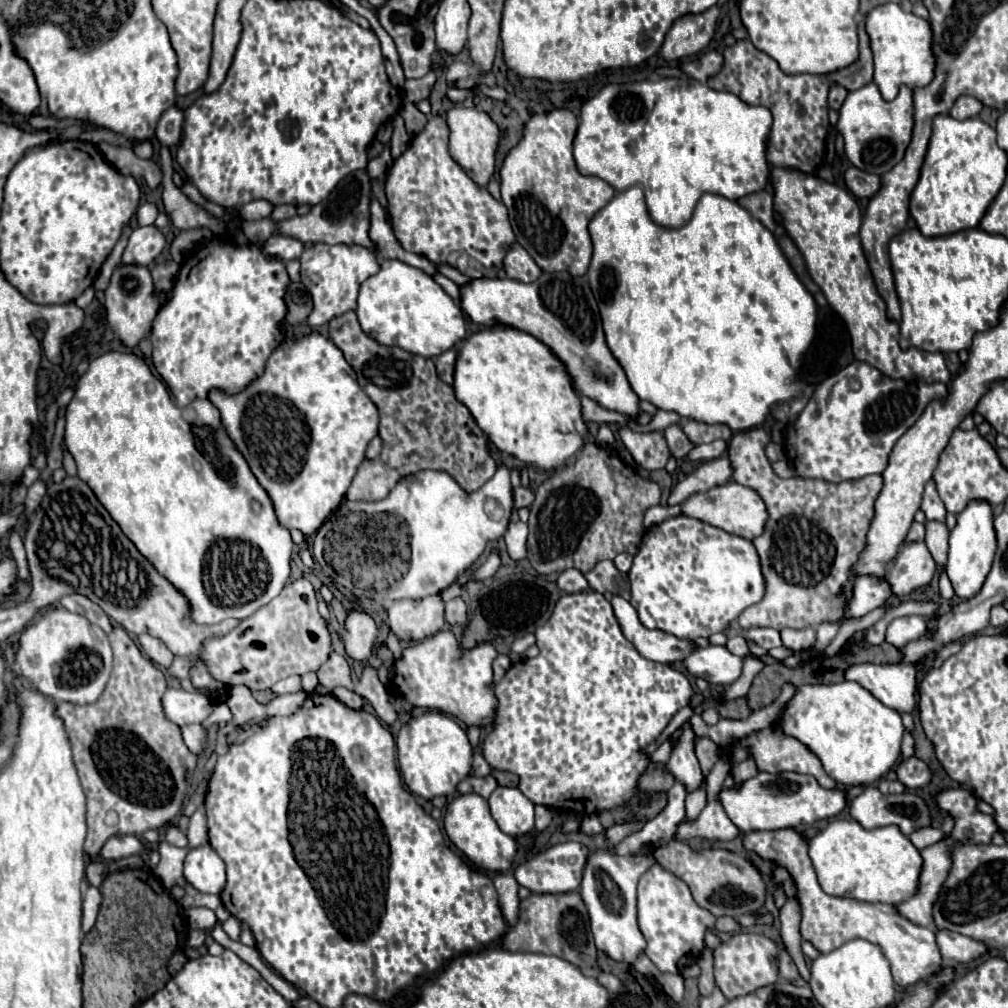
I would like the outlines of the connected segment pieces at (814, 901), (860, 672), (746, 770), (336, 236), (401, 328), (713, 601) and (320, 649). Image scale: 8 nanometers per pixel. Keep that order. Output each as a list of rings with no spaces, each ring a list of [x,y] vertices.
[[[779,829],[779,831],[751,831],[743,839],[745,849],[755,851],[763,859],[775,861],[789,869],[797,885],[797,899],[801,903],[801,935],[803,939],[811,941],[821,953],[835,951],[841,943],[849,939],[865,939],[869,943],[877,943],[883,955],[891,963],[893,979],[899,987],[917,985],[919,981],[929,979],[943,967],[941,951],[937,951],[935,931],[929,927],[919,927],[901,917],[893,905],[883,903],[861,903],[843,897],[829,897],[813,871],[813,865],[807,857],[807,843],[801,839],[799,833],[793,829]]]
[[[861,663],[849,667],[845,671],[845,679],[859,683],[889,709],[895,709],[897,713],[913,713],[917,705],[915,673],[917,673],[915,666],[911,663],[899,665]]]
[[[745,759],[743,763],[737,763],[733,769],[733,779],[735,779],[735,789],[741,787],[741,783],[745,783],[747,779],[753,779],[753,775],[757,775],[757,767],[751,759]]]
[[[361,169],[361,171],[355,171],[353,175],[347,175],[333,189],[329,199],[313,207],[307,215],[297,215],[287,221],[273,221],[269,217],[259,221],[249,221],[249,223],[243,223],[243,233],[251,243],[263,243],[273,233],[279,233],[279,235],[297,237],[303,243],[311,241],[311,243],[329,243],[329,245],[337,245],[337,243],[361,245],[375,253],[377,245],[369,237],[369,221],[371,221],[369,203],[371,203],[371,177],[367,175],[365,169]]]
[[[383,261],[381,271],[361,285],[357,303],[361,329],[381,345],[397,345],[409,353],[437,357],[467,335],[463,311],[457,303],[435,283],[433,277],[403,261]]]
[[[675,515],[643,535],[641,547],[633,559],[629,571],[631,583],[631,605],[635,607],[639,621],[647,629],[659,629],[671,633],[679,639],[697,639],[711,637],[725,631],[739,615],[763,599],[765,595],[765,577],[761,575],[761,559],[757,549],[749,539],[731,535],[719,527],[703,523],[687,515]]]
[[[299,577],[297,581],[289,581],[279,597],[241,621],[233,631],[223,637],[207,639],[195,661],[205,663],[215,681],[227,687],[245,685],[255,693],[271,689],[289,675],[317,671],[331,653],[333,643],[329,623],[317,611],[315,589],[309,579]]]

